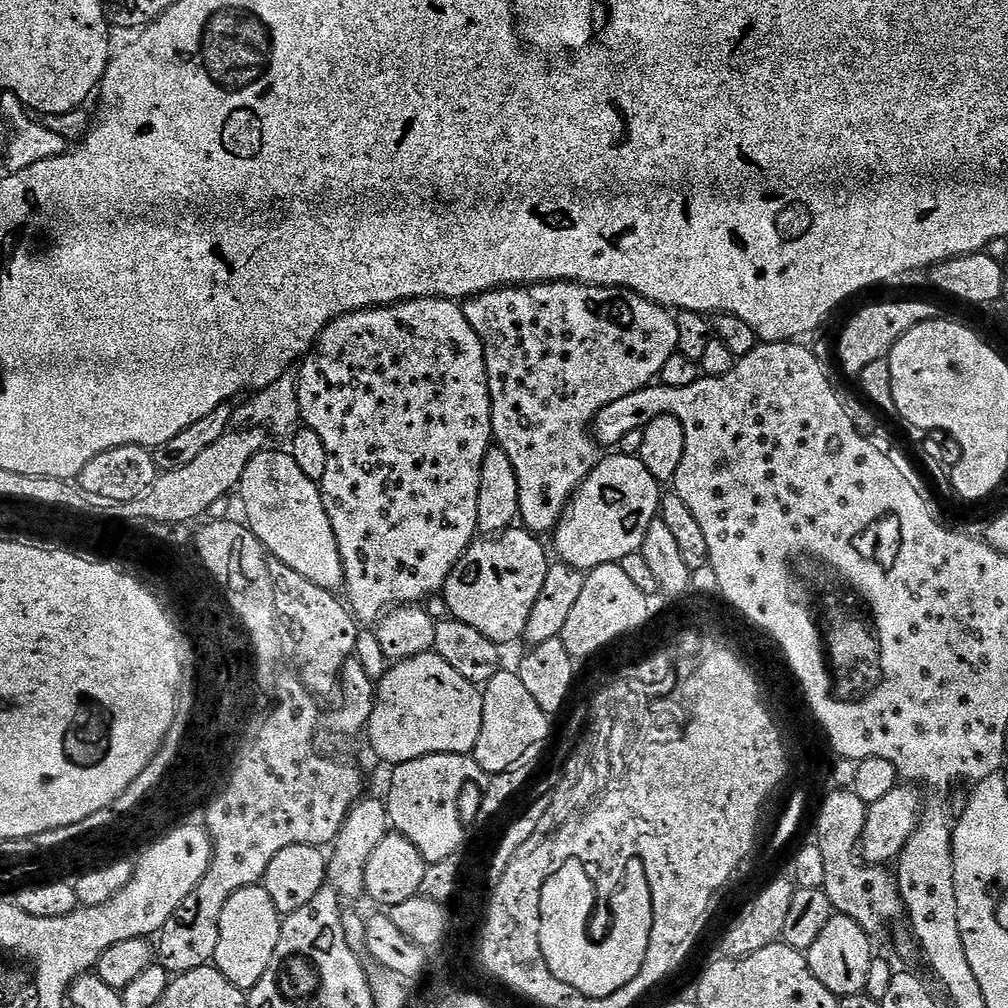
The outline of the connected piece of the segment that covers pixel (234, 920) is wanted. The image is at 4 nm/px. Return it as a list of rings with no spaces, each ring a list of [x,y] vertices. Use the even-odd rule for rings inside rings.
[[[262,886],[238,890],[238,894],[231,896],[222,910],[215,968],[230,982],[234,982],[234,986],[245,990],[253,988],[262,974],[266,974],[274,958],[274,950],[278,950],[281,923],[280,912]]]

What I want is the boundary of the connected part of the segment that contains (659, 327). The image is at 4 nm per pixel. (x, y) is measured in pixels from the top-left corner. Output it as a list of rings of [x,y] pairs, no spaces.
[[[554,280],[550,284],[529,284],[496,288],[493,292],[481,292],[480,295],[471,297],[463,305],[463,309],[470,326],[474,326],[484,347],[486,374],[492,403],[492,435],[498,447],[506,450],[506,458],[514,462],[514,474],[518,474],[519,523],[533,534],[555,533],[561,518],[564,517],[564,509],[571,505],[572,497],[575,496],[589,474],[596,469],[598,445],[595,435],[590,431],[596,415],[606,406],[610,406],[612,402],[618,402],[618,398],[626,398],[626,394],[634,394],[634,390],[648,387],[659,377],[662,366],[666,366],[666,362],[676,353],[679,346],[676,317],[669,309],[663,308],[661,304],[655,304],[652,300],[647,300],[645,296],[641,296],[631,287],[599,288],[593,284],[577,284],[570,280]]]

